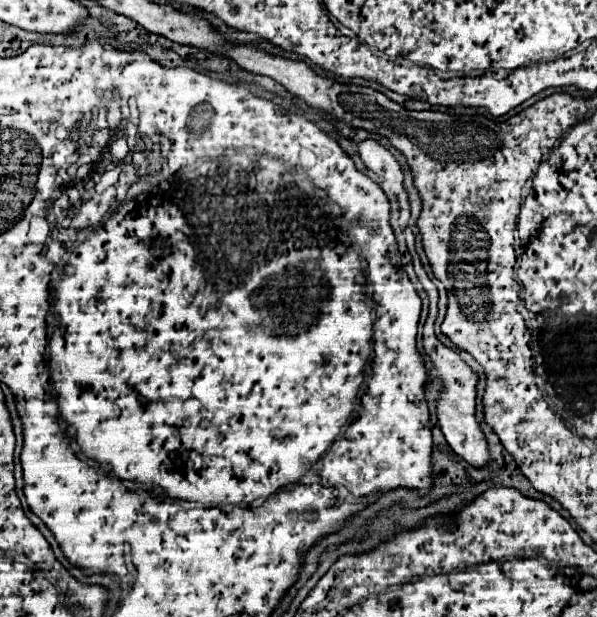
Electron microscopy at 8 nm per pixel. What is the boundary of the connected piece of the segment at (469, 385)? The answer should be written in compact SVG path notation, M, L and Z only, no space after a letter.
M412 236L406 238L408 242L408 250L412 254L412 262L414 262L414 270L418 274L418 280L422 282L424 290L428 292L428 298L430 298L430 312L428 312L428 318L426 318L426 324L424 324L424 350L426 354L430 356L434 368L440 372L440 376L444 378L444 386L446 386L446 392L442 394L442 398L438 400L438 422L440 422L440 430L444 432L450 448L460 456L464 458L470 466L474 468L484 468L488 462L490 462L490 454L488 454L488 442L480 430L480 424L476 420L476 384L478 384L478 374L458 356L456 350L450 350L446 348L434 334L434 320L436 320L436 302L438 302L438 290L434 286L434 282L428 278L418 254L416 254L416 248L414 248L414 240Z

